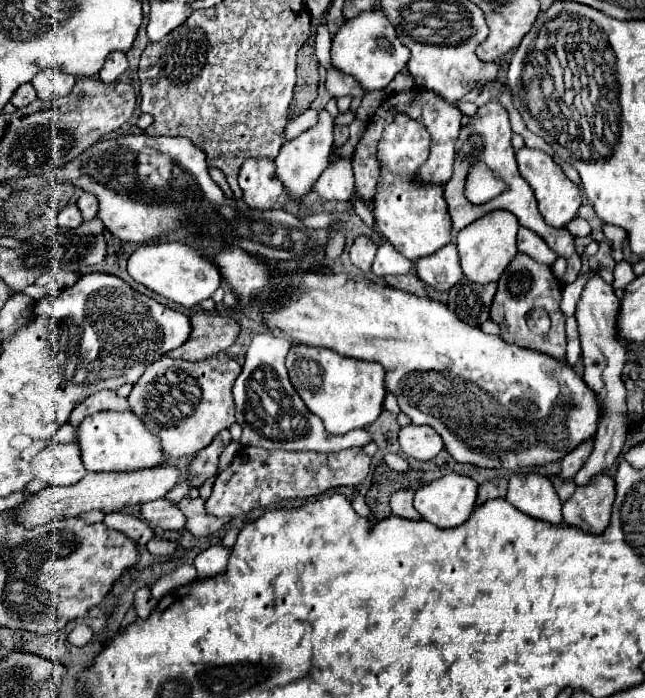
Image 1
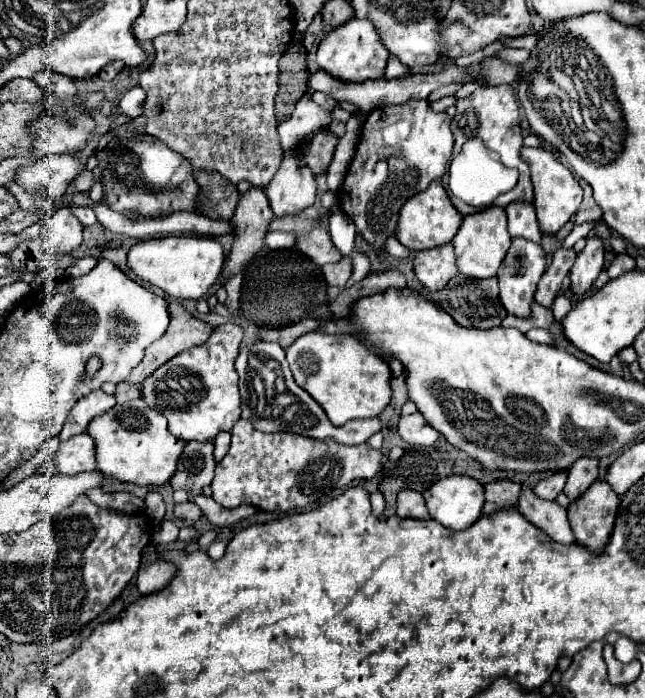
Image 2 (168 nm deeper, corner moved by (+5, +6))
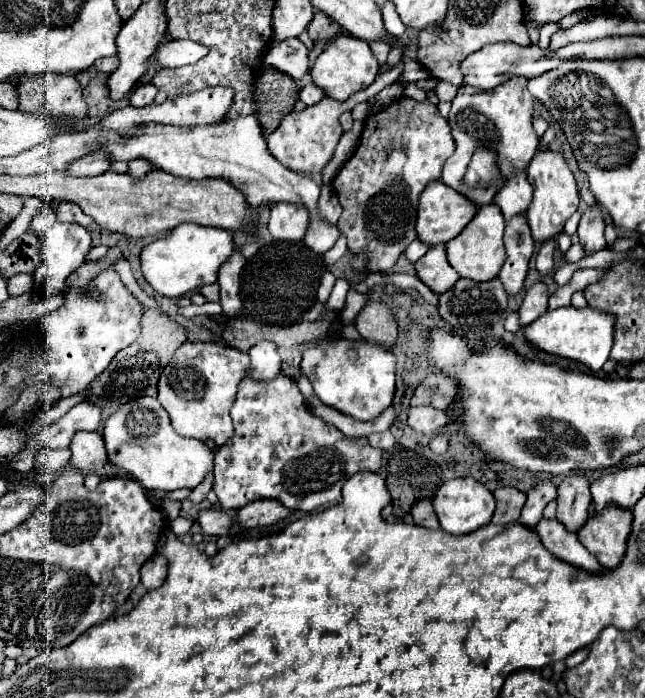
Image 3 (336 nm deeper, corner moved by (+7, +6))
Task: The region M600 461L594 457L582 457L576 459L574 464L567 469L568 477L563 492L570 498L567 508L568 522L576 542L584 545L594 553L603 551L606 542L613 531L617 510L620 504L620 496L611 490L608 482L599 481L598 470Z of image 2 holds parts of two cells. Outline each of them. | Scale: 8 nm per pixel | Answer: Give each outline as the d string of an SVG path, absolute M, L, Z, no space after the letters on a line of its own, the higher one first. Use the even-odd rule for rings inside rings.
M582 457L576 459L574 464L567 469L567 483L563 492L570 498L570 502L586 492L590 484L597 480L599 463L598 458Z
M594 480L567 508L568 522L576 542L594 553L603 551L613 531L620 496L608 482Z

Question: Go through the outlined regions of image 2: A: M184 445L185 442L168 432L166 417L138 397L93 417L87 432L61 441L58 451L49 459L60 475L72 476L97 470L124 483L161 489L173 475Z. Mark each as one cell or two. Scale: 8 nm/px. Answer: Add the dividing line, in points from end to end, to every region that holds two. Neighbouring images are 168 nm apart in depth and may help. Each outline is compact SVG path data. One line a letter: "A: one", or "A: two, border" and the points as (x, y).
A: two, border (87, 432), (93, 440), (94, 466), (97, 469)

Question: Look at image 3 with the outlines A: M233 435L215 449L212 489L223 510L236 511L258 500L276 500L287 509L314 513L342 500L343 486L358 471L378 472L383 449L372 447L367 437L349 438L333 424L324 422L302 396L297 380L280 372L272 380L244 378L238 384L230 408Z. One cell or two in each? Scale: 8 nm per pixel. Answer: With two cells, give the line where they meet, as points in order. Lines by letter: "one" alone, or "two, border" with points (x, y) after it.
A: one

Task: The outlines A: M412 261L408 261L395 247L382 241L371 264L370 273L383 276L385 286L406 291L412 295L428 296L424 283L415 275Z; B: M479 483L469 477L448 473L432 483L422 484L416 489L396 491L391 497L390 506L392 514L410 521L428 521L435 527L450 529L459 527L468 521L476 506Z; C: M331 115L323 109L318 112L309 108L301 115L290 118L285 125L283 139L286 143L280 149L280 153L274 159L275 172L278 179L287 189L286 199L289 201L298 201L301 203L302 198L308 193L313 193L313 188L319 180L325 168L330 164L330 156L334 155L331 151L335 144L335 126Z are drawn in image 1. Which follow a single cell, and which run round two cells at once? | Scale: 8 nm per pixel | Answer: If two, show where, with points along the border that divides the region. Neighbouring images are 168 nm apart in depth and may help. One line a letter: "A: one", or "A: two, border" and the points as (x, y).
A: two, border (411, 272), (386, 274), (383, 276)
B: two, border (414, 489), (413, 505), (422, 519)
C: two, border (319, 112), (318, 121), (314, 125), (286, 142)

